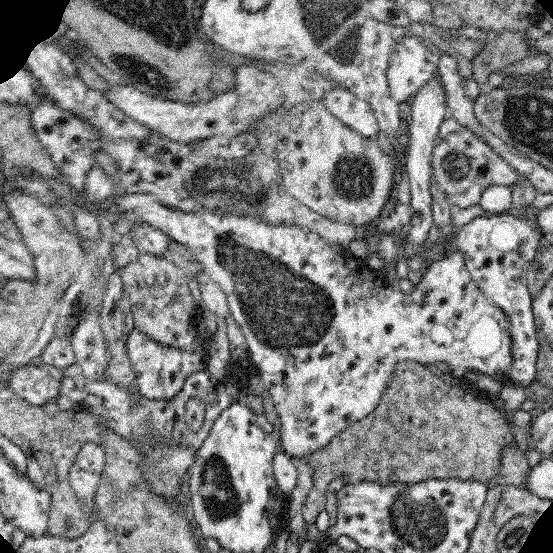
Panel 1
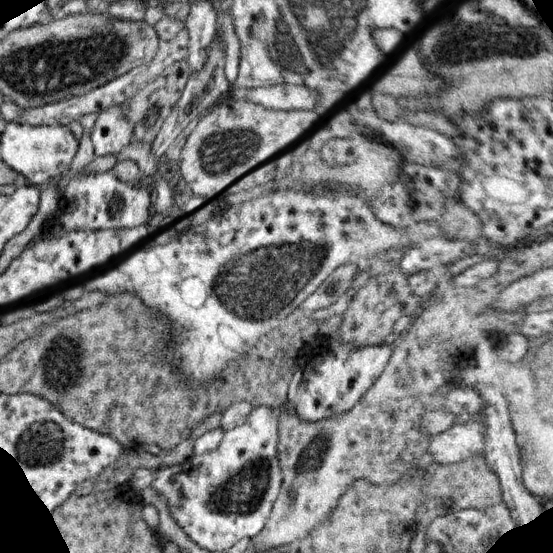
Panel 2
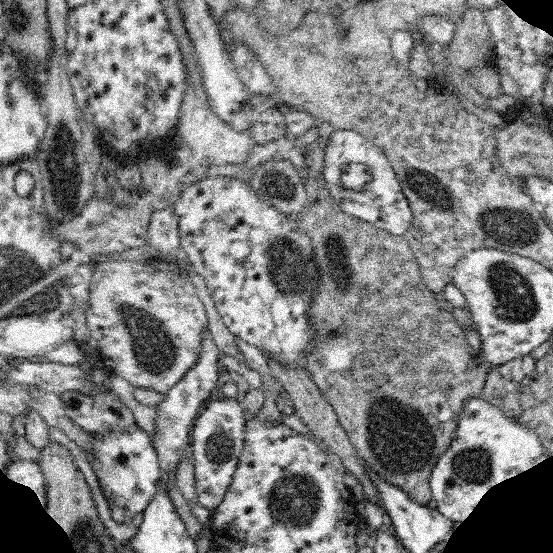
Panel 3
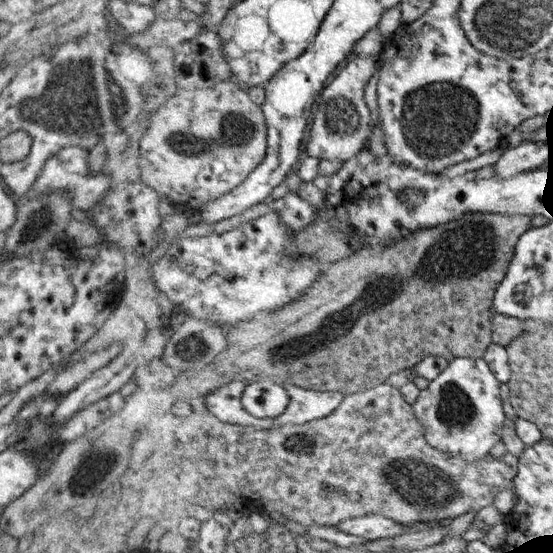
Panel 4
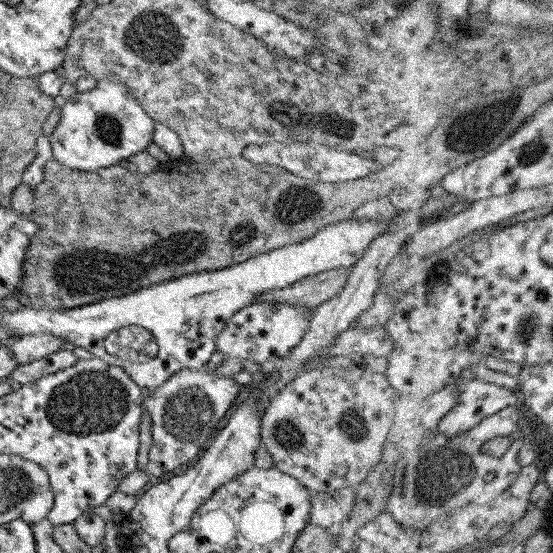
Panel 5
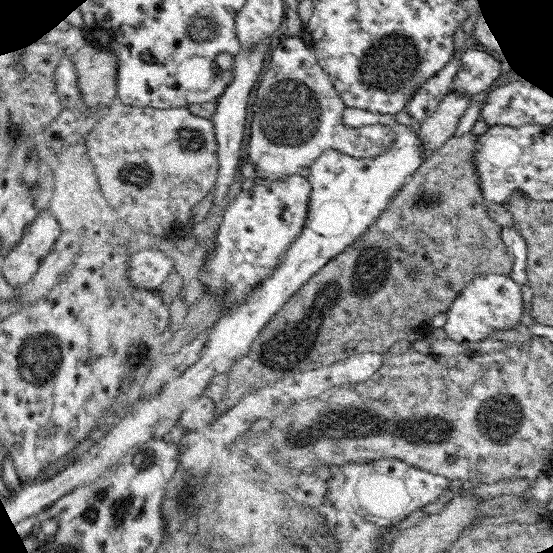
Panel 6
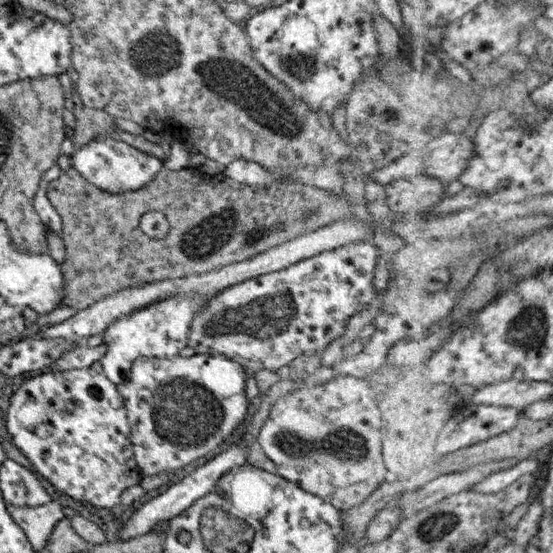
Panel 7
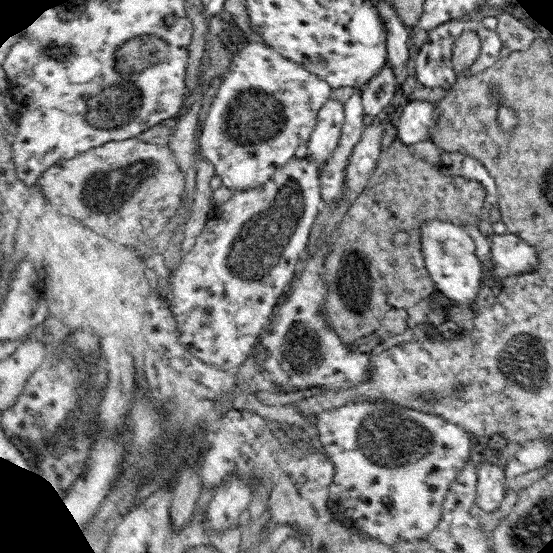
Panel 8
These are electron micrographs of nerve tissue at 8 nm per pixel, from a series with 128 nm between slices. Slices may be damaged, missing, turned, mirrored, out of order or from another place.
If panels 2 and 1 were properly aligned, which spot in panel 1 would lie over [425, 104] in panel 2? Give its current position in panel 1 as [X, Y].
[175, 75]

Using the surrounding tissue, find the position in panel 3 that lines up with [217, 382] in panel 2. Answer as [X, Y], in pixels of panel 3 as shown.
[402, 311]

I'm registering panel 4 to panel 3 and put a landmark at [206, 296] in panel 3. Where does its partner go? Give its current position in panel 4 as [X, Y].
[237, 216]

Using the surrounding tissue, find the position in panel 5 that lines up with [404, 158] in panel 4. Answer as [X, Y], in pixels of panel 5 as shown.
[133, 373]

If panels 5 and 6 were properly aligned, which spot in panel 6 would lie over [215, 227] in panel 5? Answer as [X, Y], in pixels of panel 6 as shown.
[362, 289]

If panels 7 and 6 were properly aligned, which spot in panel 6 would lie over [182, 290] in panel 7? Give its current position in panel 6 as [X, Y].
[352, 227]

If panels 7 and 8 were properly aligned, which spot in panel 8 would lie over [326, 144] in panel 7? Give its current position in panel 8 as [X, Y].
[324, 411]

